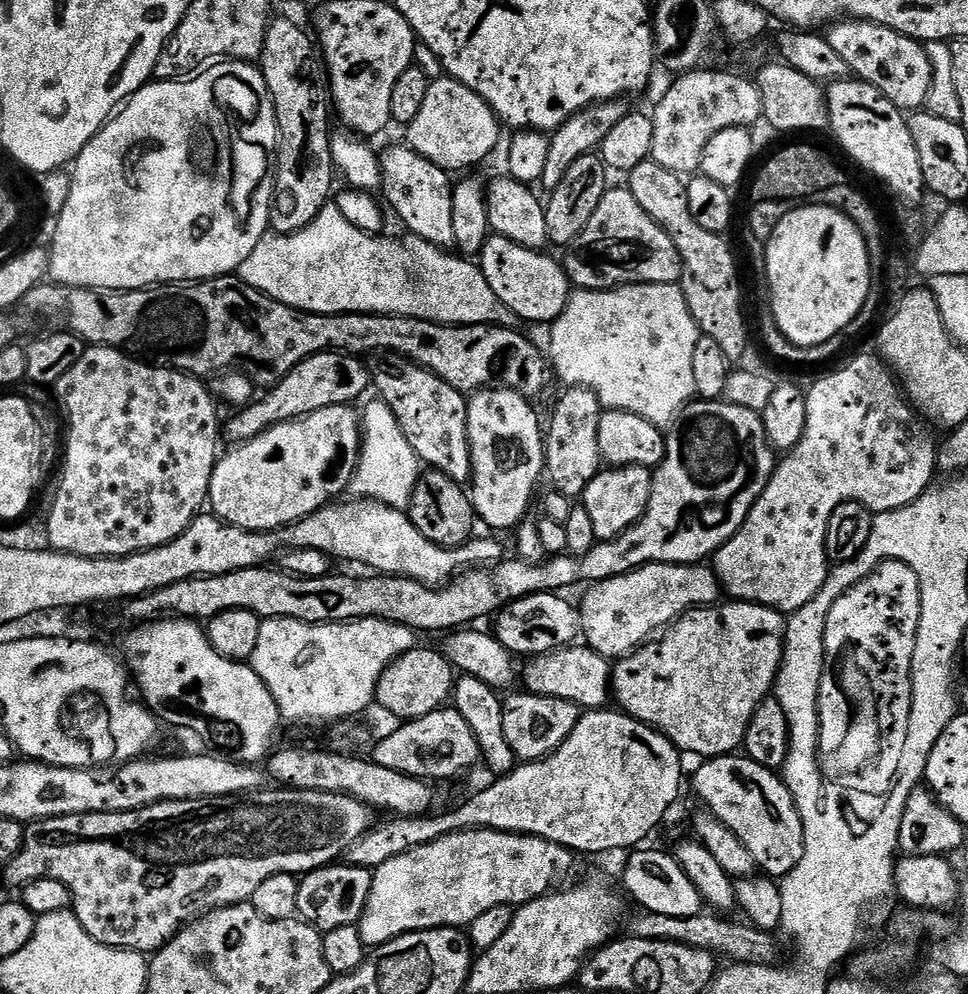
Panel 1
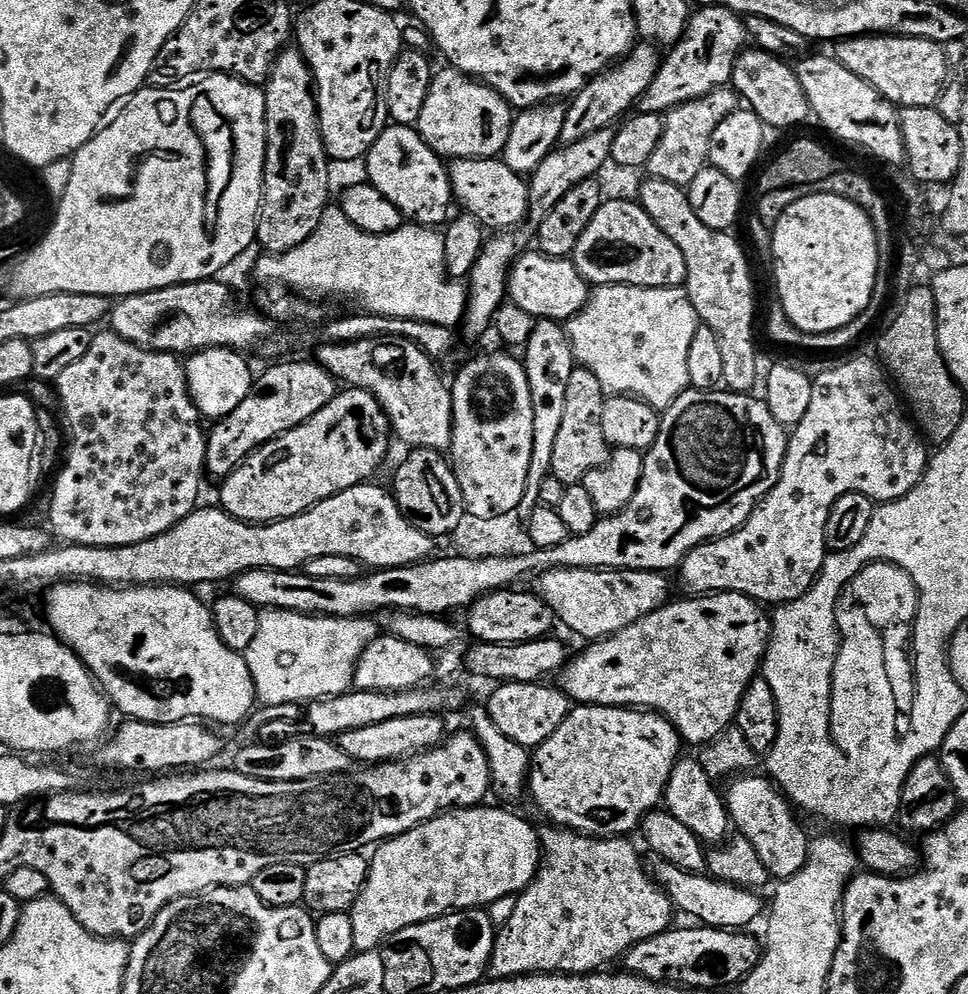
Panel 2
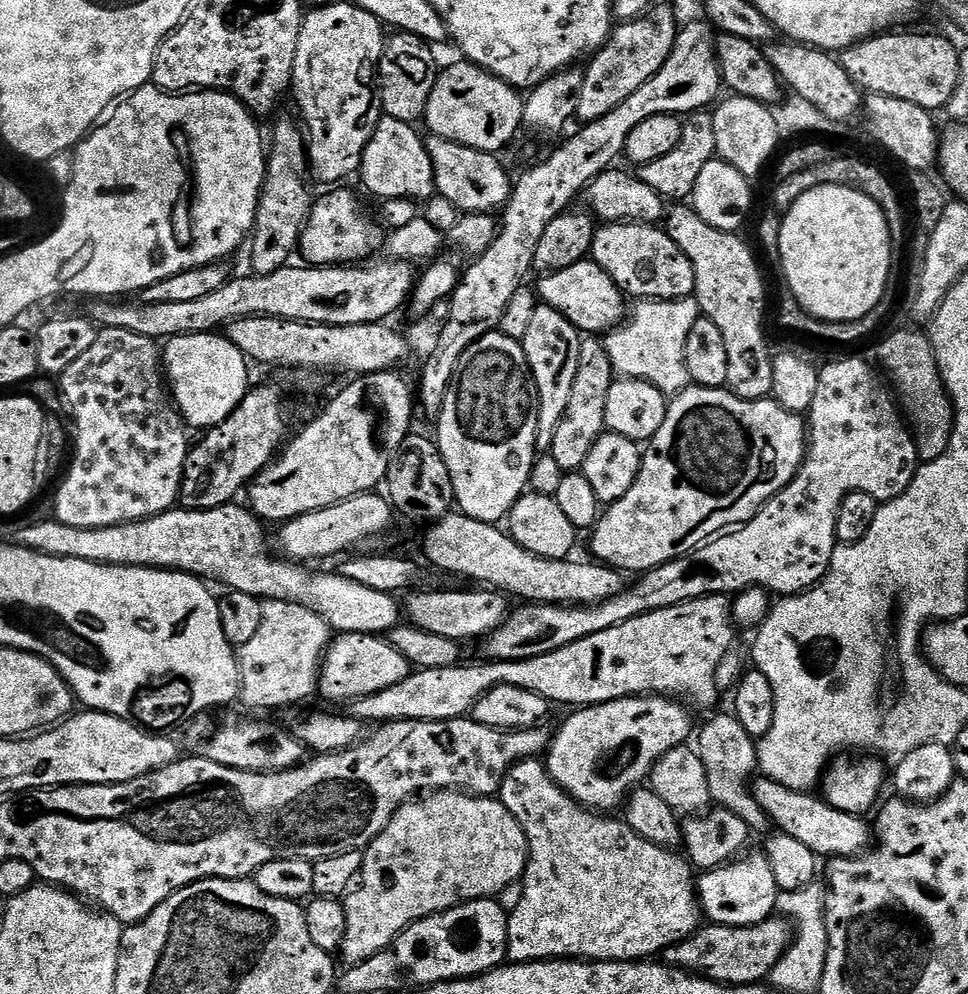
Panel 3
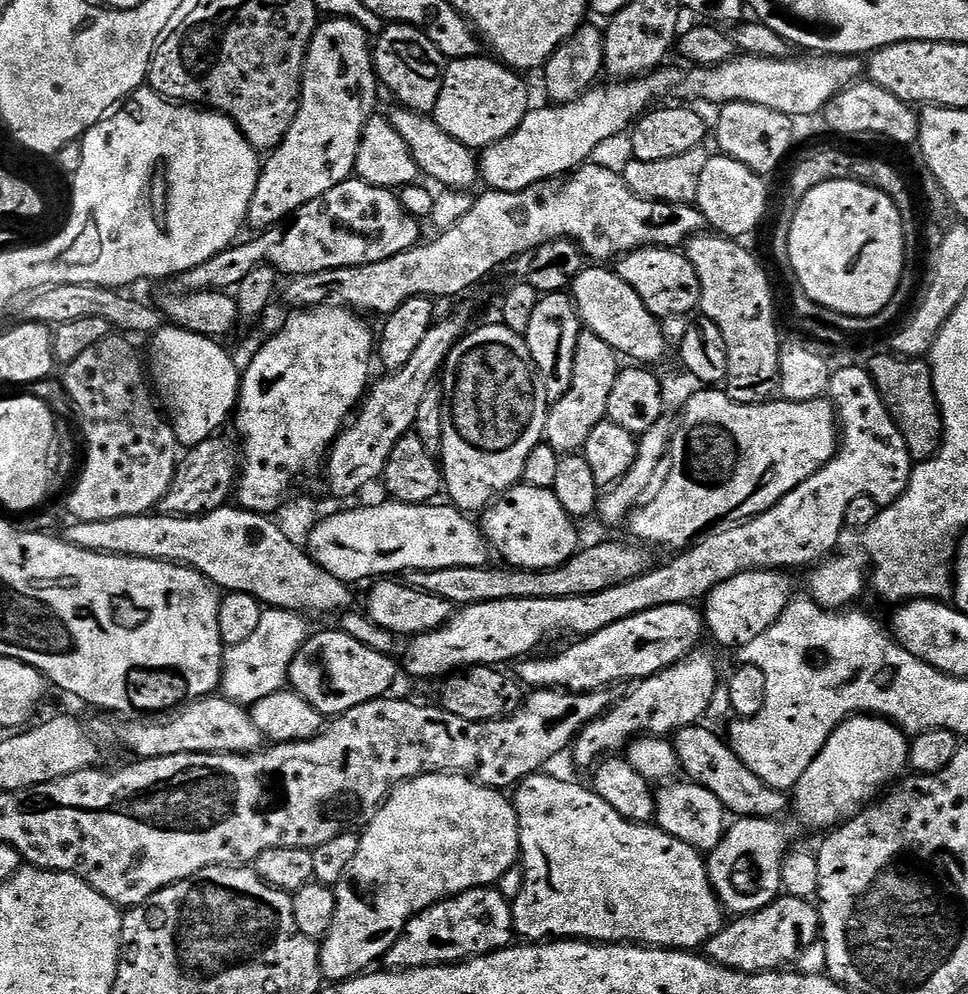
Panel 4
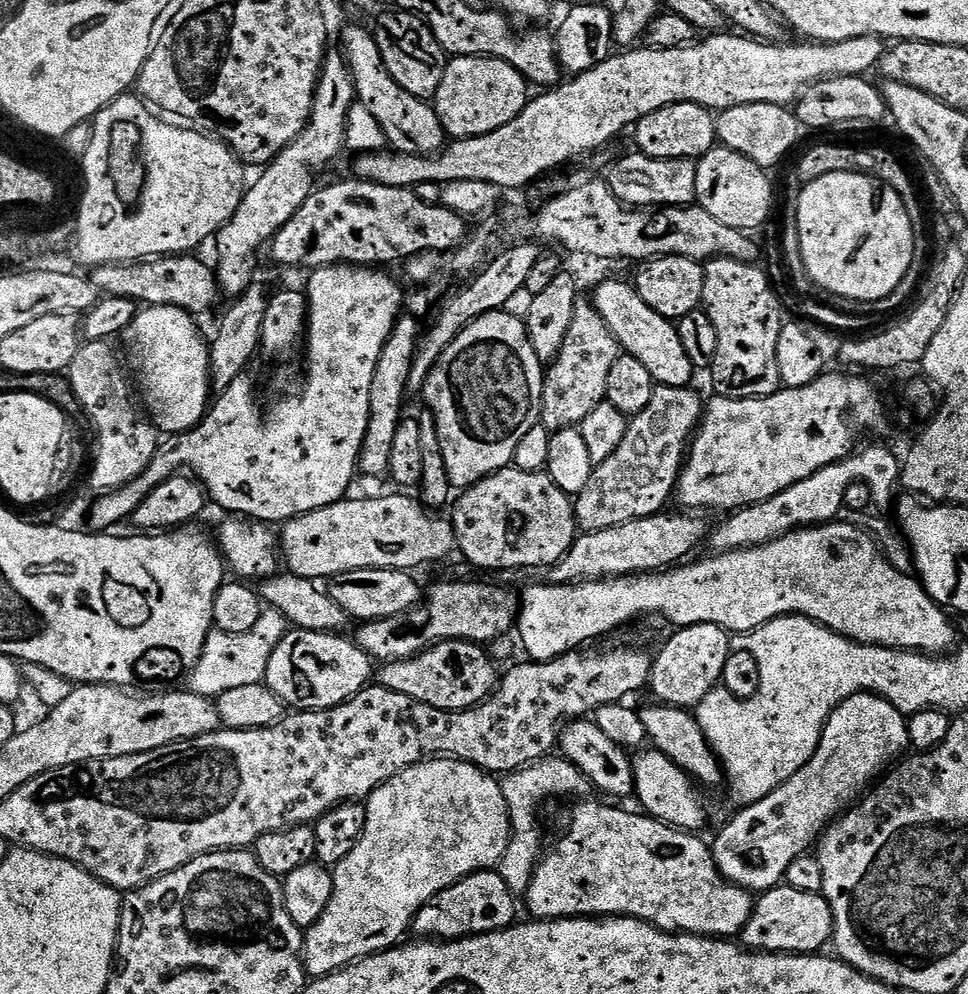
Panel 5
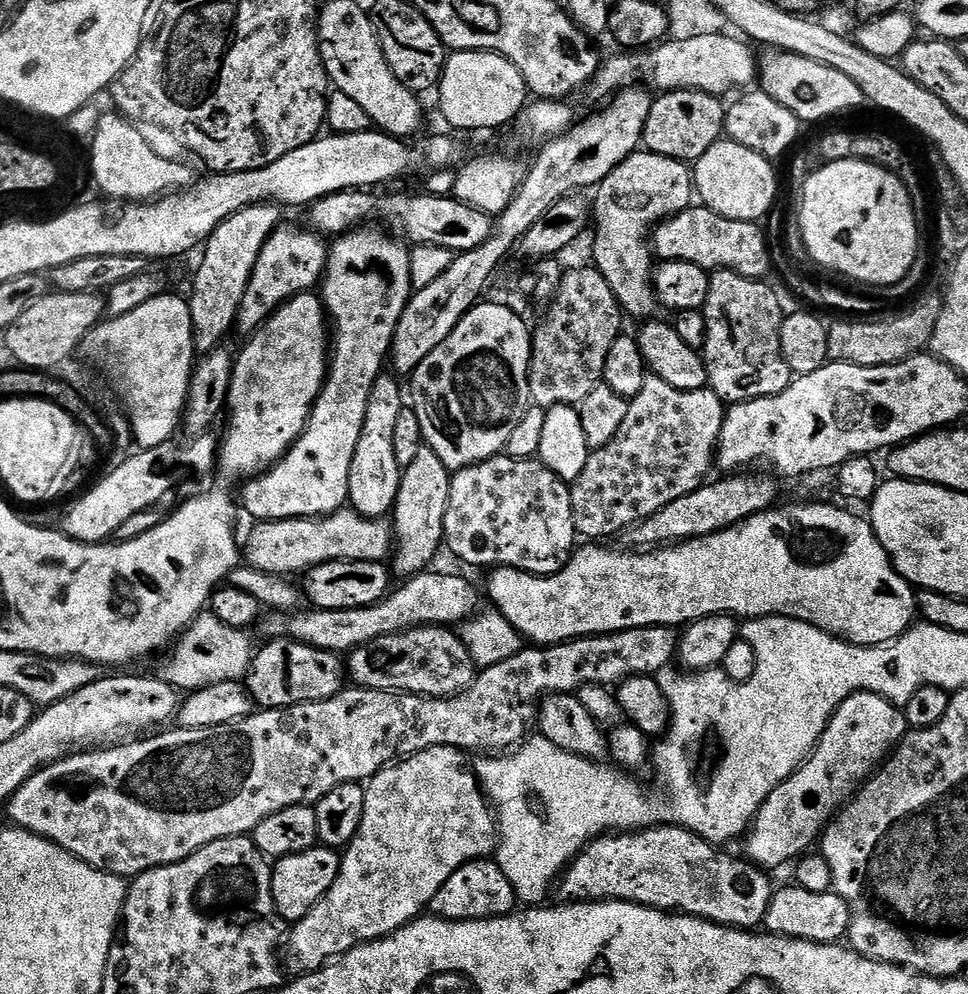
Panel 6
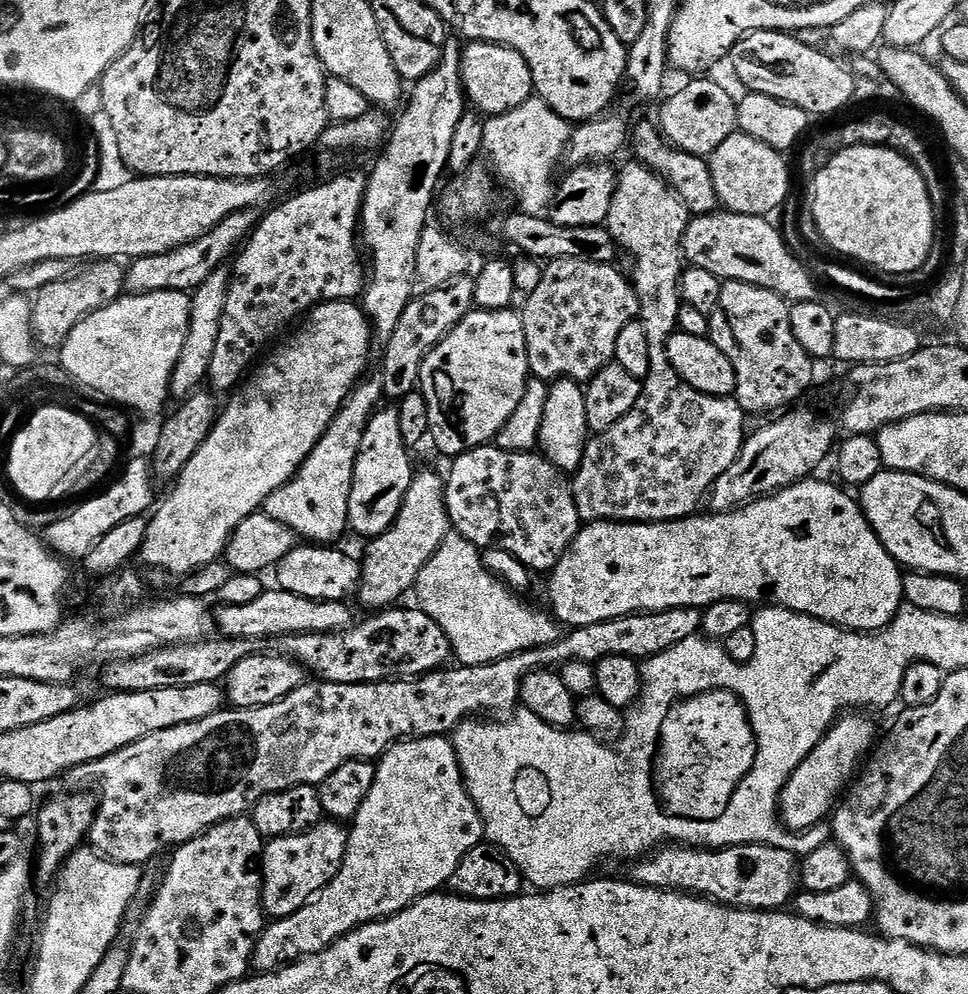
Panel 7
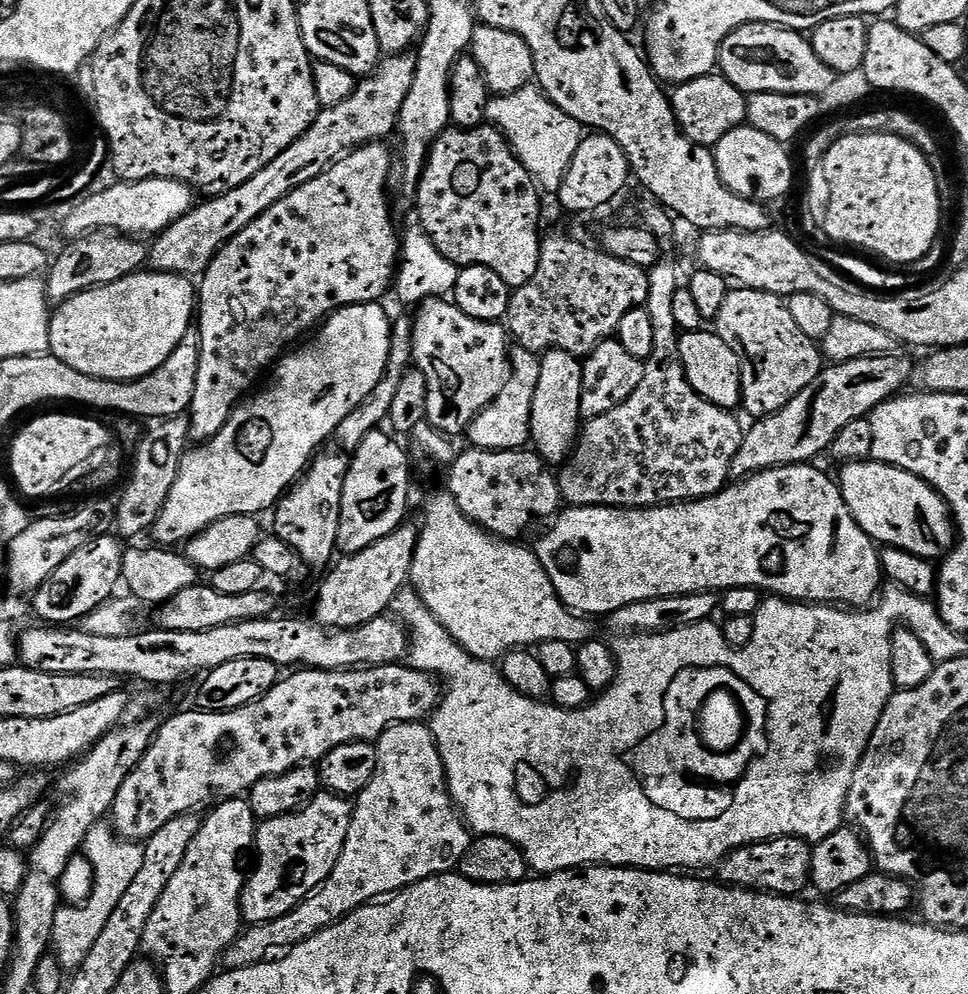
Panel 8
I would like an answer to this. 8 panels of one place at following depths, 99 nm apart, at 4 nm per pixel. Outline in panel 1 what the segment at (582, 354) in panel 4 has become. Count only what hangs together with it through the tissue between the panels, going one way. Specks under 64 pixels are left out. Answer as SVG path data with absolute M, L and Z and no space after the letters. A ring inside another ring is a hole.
M568 386L563 389L560 401L552 408L552 417L546 420L546 439L544 442L544 470L551 491L569 498L583 497L586 486L602 471L602 461L598 450L598 422L601 407L598 398L588 388Z

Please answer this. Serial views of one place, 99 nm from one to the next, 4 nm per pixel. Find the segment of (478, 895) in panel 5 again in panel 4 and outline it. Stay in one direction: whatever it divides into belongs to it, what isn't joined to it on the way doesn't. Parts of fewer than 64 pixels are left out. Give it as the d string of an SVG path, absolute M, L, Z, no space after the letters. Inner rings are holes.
M496 886L471 888L410 918L394 946L384 955L382 964L388 970L422 968L425 964L458 964L461 960L473 960L475 956L509 947L513 940L509 897L503 896Z

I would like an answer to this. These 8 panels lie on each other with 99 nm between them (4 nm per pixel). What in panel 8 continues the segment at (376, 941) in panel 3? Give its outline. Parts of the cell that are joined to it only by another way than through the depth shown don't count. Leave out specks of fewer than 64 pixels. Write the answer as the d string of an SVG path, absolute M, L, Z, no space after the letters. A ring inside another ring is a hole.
M427 723L392 724L381 734L376 744L378 766L374 778L355 797L350 830L342 846L342 854L329 874L327 882L311 896L307 896L292 912L282 918L269 920L267 924L253 924L245 927L242 934L226 951L222 961L225 969L249 968L269 959L275 948L287 950L300 944L306 938L326 930L332 924L349 916L354 910L366 904L387 898L419 880L431 876L451 873L459 865L460 859L472 845L474 836L465 819L452 803L452 793L448 790L448 775L440 757L432 729Z

